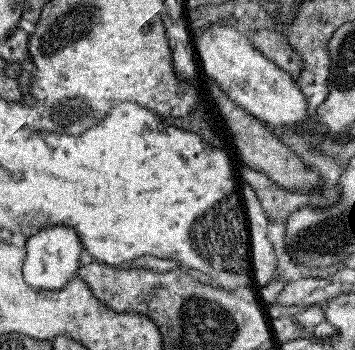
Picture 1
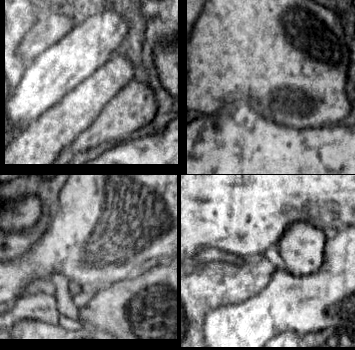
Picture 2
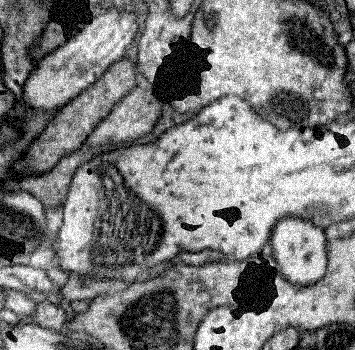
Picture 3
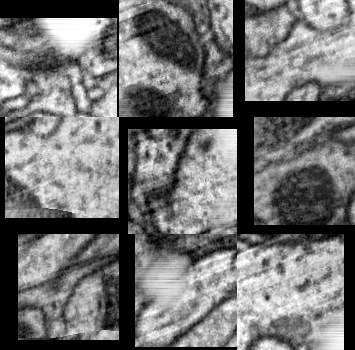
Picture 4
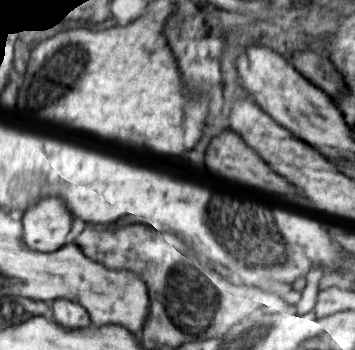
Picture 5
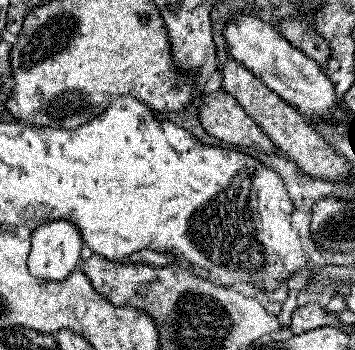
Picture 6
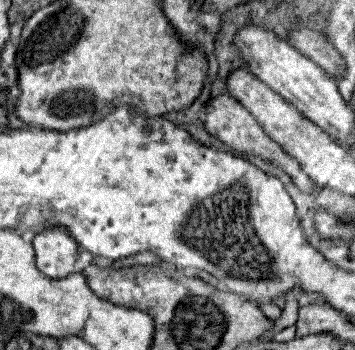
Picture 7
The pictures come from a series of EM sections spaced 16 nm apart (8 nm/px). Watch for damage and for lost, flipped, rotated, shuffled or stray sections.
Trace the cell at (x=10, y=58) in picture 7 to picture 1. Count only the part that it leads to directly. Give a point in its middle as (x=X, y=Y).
(x=16, y=51)

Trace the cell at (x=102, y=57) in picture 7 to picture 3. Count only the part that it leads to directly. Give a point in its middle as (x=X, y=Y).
(x=281, y=54)

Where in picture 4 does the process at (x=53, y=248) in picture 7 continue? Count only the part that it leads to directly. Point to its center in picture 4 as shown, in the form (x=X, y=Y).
(x=324, y=1)

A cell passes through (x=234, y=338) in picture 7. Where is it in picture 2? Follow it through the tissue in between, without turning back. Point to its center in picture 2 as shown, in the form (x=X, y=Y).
(x=160, y=312)

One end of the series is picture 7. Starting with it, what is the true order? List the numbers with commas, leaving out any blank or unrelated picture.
7, 2, 5, 4, 6, 1, 3

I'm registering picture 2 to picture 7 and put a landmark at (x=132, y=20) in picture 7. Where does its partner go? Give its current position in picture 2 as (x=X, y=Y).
(x=231, y=18)

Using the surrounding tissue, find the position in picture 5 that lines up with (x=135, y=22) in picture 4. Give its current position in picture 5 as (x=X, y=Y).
(x=87, y=59)

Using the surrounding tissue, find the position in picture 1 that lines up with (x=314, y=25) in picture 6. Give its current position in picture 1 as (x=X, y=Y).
(x=289, y=38)

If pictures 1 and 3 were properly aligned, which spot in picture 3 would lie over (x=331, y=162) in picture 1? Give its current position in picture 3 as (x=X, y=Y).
(x=0, y=149)

